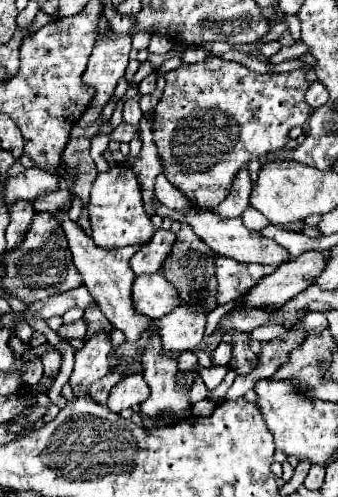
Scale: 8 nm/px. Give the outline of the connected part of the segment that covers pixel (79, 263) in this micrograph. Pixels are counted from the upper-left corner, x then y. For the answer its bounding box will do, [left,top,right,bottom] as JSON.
[54,211,150,345]

